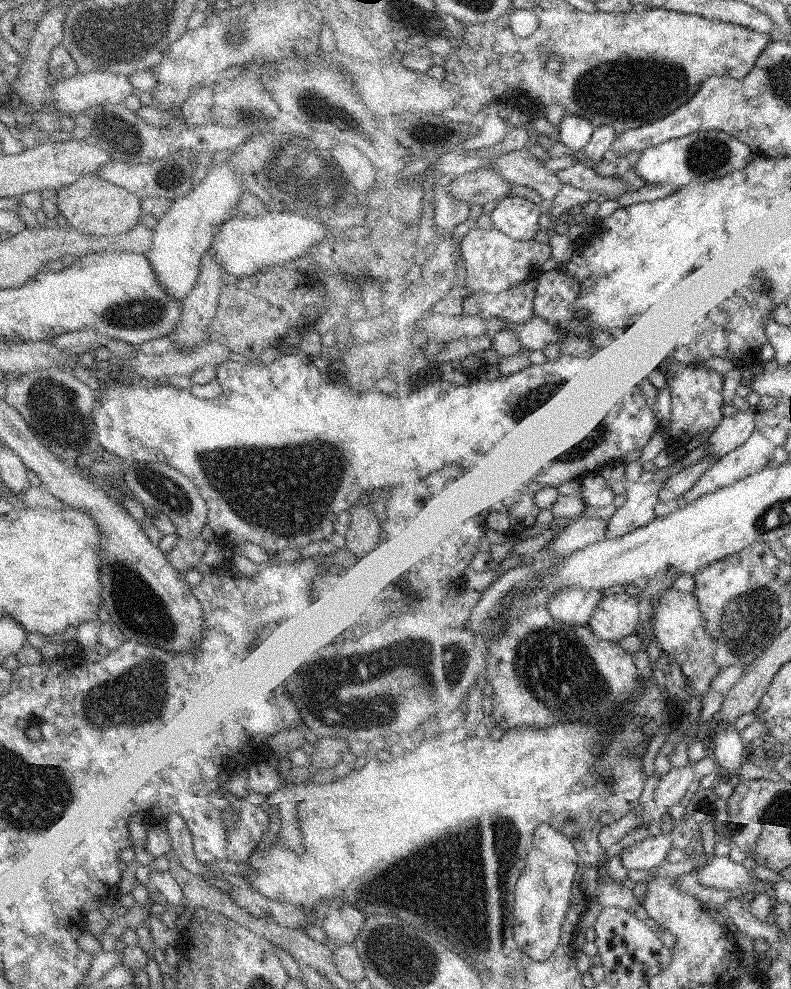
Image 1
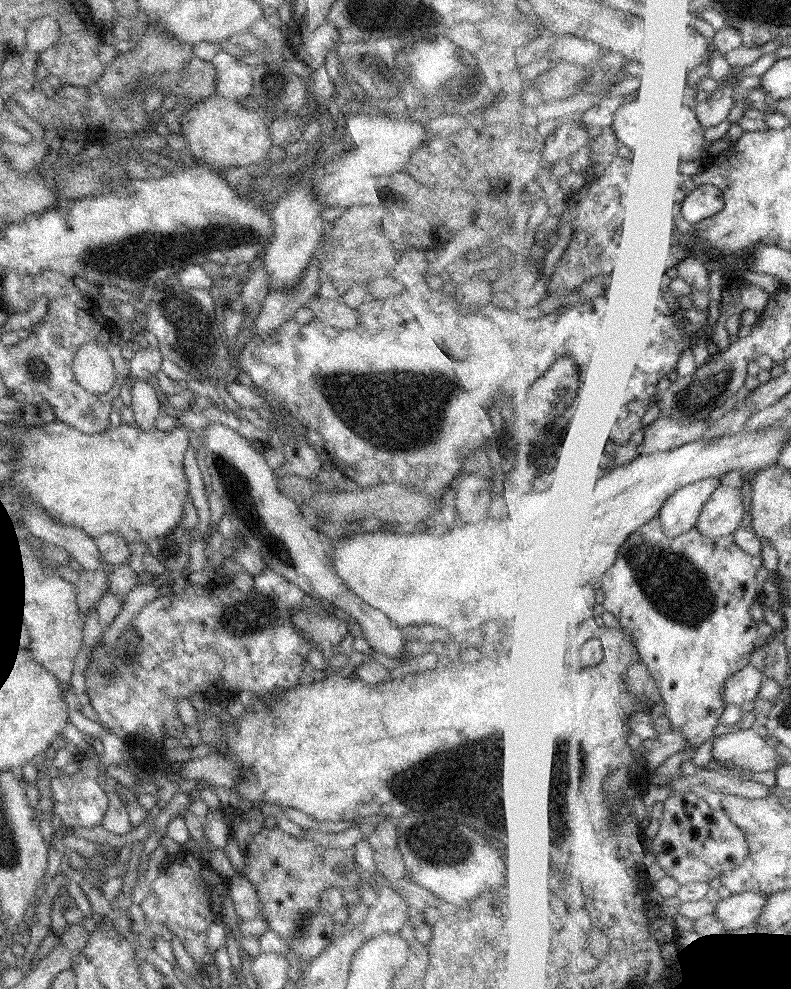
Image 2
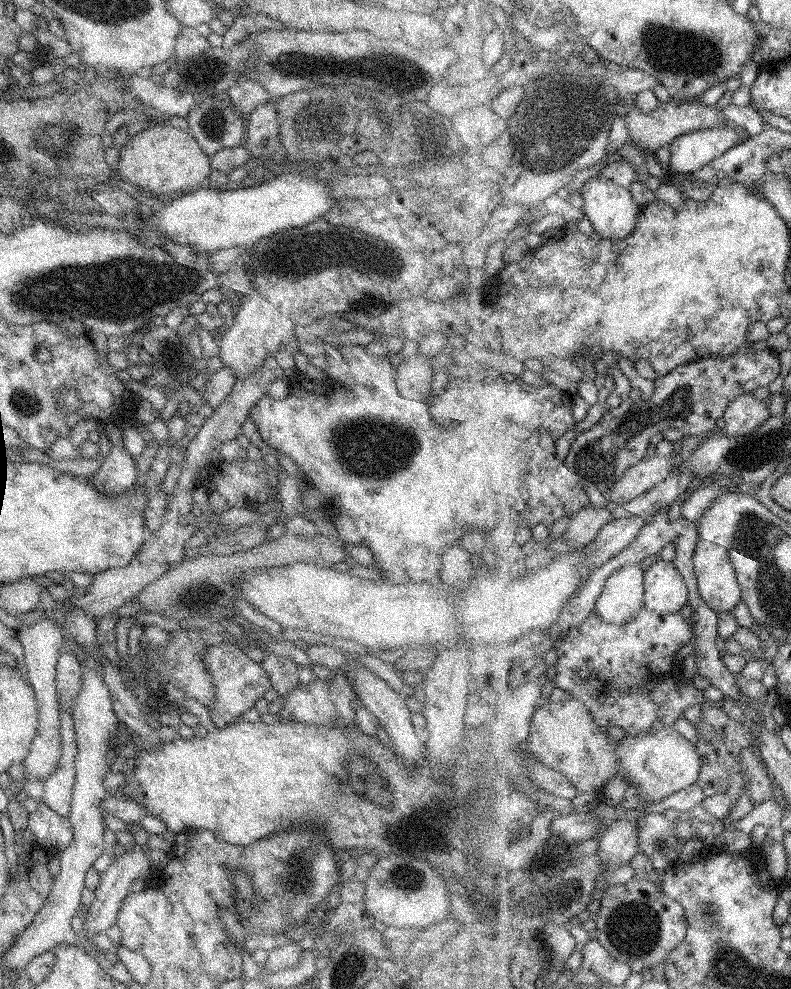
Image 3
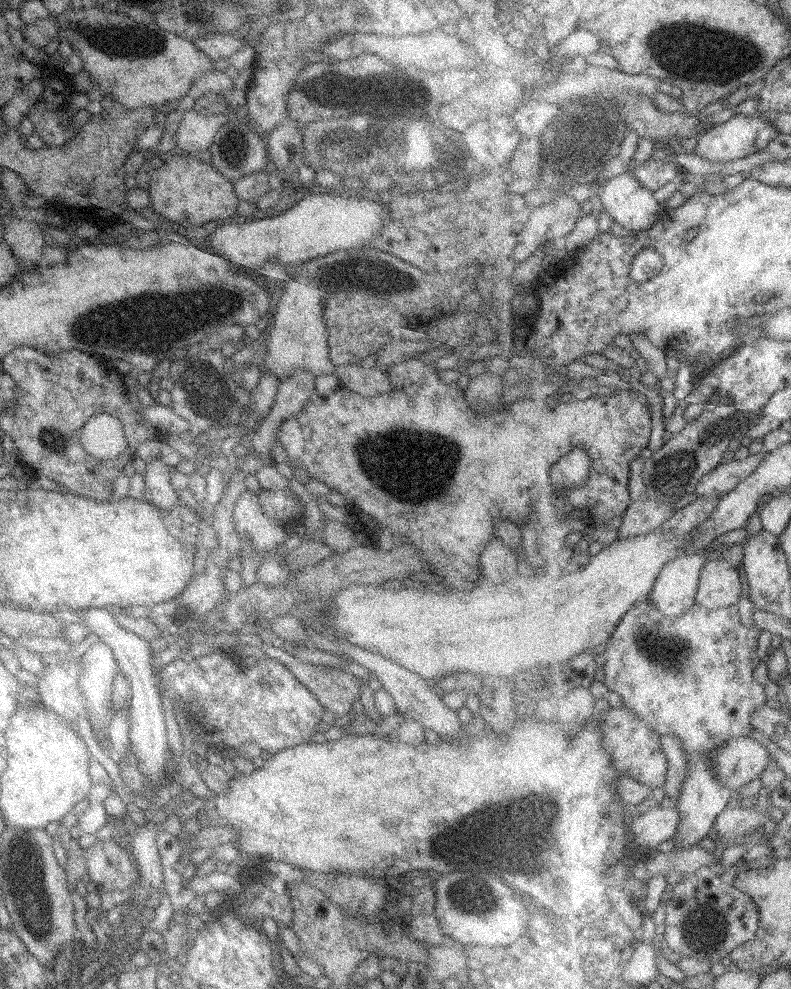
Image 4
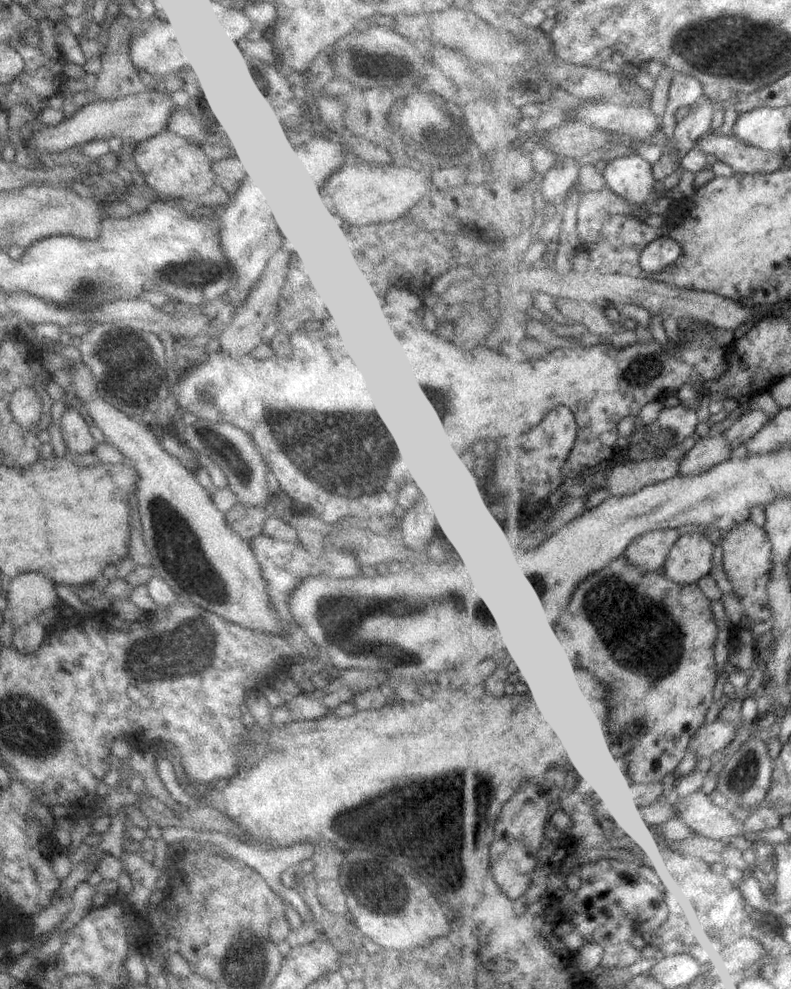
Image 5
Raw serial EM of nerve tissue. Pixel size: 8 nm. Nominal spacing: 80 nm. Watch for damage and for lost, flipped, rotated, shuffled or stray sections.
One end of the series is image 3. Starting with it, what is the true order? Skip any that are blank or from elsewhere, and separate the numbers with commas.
3, 4, 2, 5, 1

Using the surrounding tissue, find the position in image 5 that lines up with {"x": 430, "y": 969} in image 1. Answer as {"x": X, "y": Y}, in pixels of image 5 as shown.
{"x": 405, "y": 904}

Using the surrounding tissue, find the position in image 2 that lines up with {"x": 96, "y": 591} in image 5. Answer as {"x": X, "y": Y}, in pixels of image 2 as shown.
{"x": 176, "y": 550}

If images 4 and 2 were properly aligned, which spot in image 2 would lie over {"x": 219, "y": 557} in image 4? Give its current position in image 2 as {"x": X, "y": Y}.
{"x": 203, "y": 493}

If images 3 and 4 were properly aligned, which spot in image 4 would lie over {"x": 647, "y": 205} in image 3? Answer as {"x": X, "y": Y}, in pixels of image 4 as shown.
{"x": 672, "y": 210}

